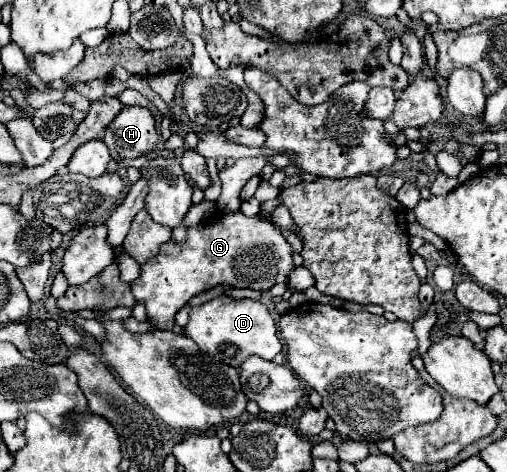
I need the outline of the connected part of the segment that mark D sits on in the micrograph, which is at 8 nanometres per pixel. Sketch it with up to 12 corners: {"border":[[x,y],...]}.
{"border":[[263,302],[193,306],[185,334],[233,368],[283,348]]}

